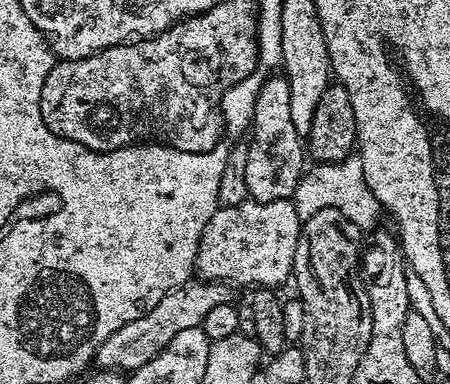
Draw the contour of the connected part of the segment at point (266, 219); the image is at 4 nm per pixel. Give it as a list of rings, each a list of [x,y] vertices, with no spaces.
[[[250,198],[241,205],[220,206],[203,231],[199,253],[195,259],[198,275],[228,286],[251,284],[278,289],[292,279],[295,270],[297,242],[301,221],[291,200],[257,202]]]

